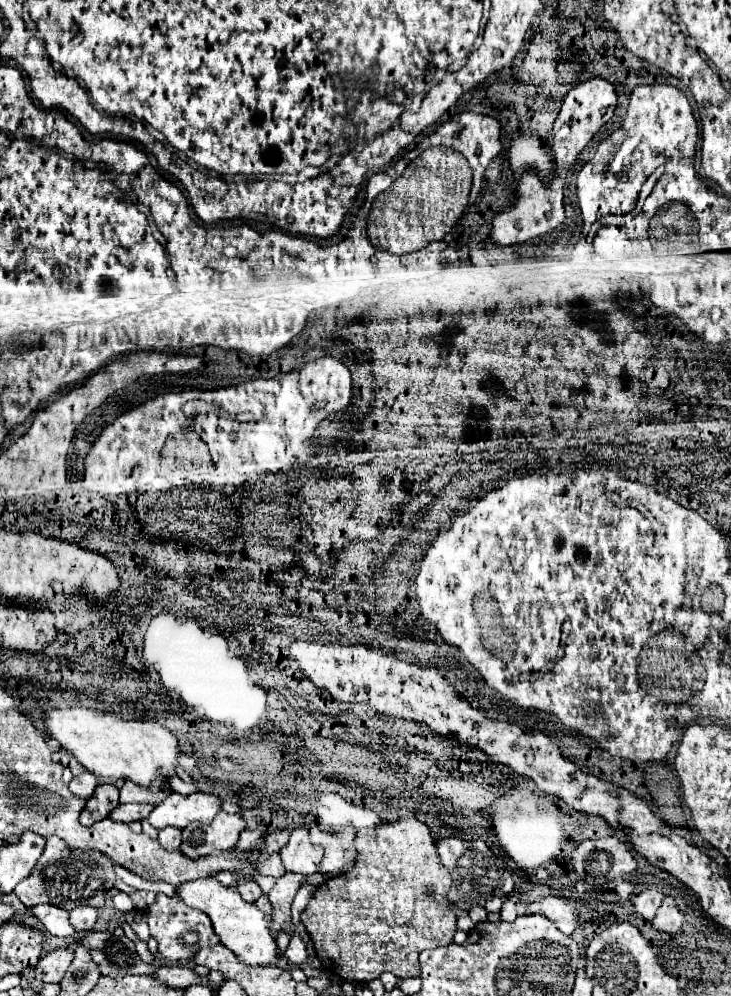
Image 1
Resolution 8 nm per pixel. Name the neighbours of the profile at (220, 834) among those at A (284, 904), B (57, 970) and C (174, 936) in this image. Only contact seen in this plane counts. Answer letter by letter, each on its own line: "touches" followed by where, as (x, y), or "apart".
A: apart
B: apart
C: apart

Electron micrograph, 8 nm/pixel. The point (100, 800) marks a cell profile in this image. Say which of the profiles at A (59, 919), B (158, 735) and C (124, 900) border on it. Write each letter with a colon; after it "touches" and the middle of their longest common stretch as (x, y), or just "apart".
A: apart
B: touches (109, 782)
C: apart

